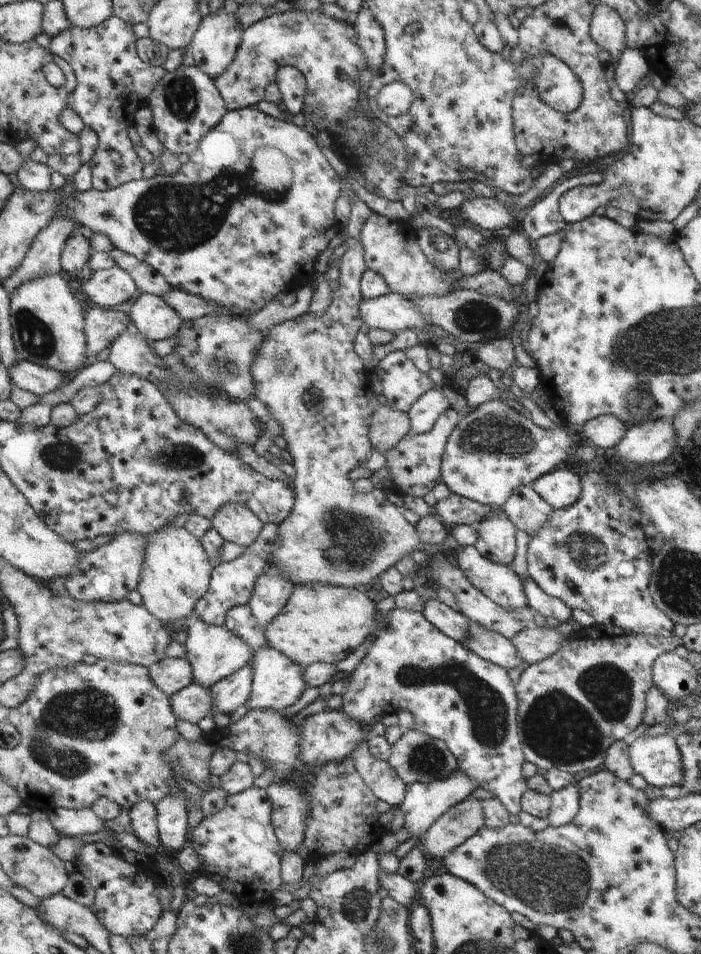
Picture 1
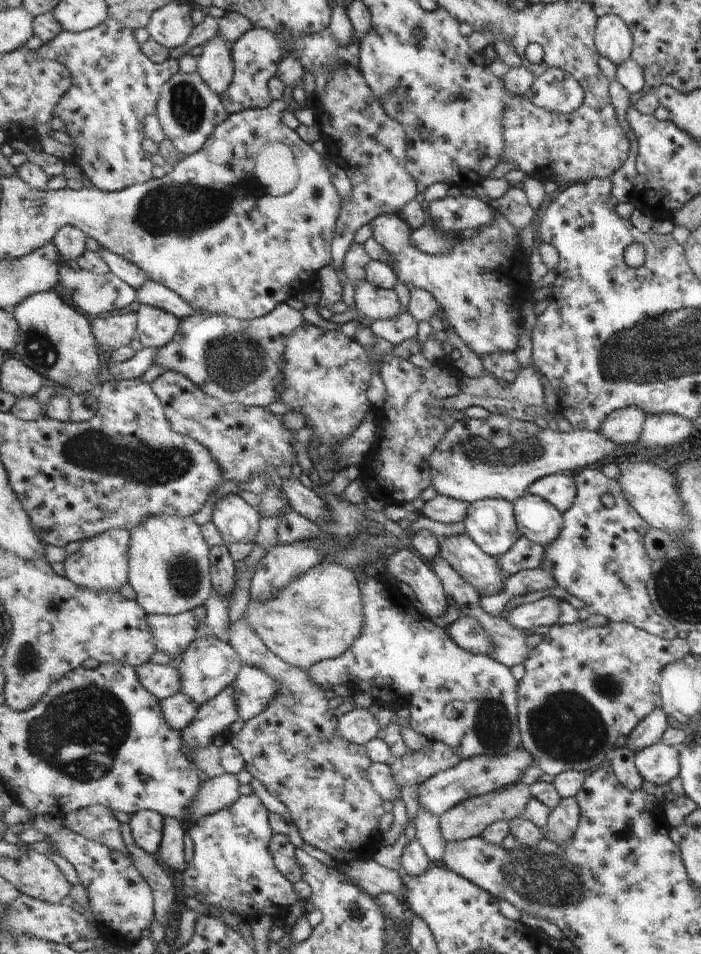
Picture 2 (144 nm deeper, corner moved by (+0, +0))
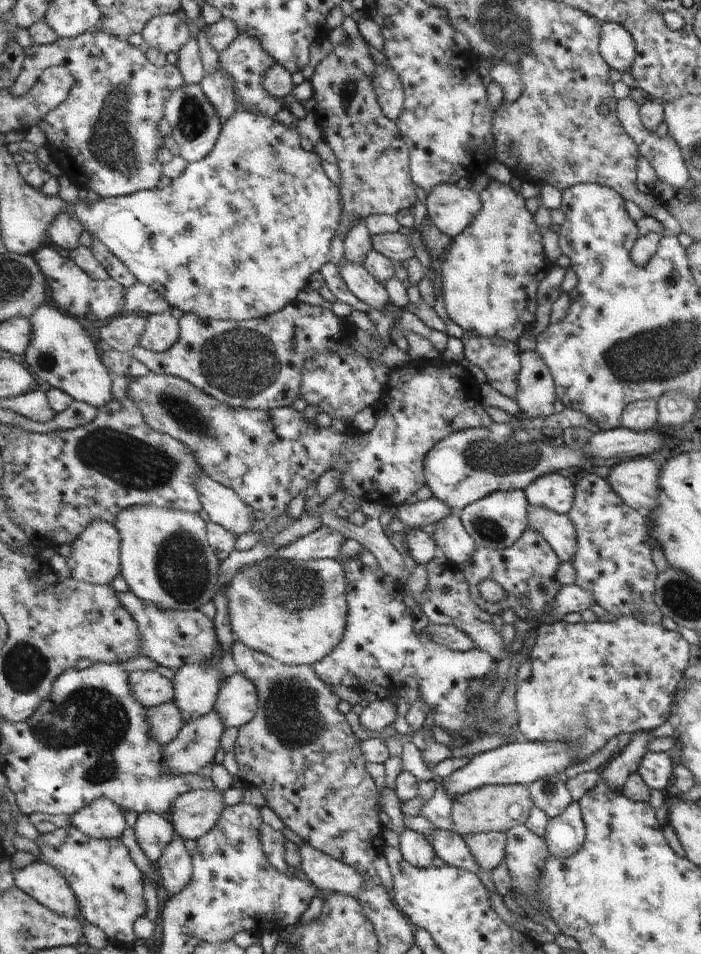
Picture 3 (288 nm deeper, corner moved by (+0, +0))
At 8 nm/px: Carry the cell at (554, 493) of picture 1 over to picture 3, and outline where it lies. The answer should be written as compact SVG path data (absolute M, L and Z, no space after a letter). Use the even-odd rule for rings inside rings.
M549 474L549 476L539 478L525 490L525 494L531 506L549 508L563 516L571 510L573 500L575 500L571 482L561 474Z

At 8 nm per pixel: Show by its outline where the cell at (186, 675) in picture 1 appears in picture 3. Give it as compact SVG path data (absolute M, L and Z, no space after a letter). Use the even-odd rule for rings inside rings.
M131 672L131 686L135 690L135 698L145 704L149 710L161 704L171 704L177 696L175 680L169 680L163 672Z

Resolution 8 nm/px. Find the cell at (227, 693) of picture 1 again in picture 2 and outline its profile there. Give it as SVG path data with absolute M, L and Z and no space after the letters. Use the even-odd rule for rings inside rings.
M233 684L227 690L223 690L223 694L201 706L201 710L195 716L195 722L187 730L183 730L183 740L185 740L183 752L191 760L191 746L213 748L213 736L227 730L229 724L237 722L239 718L241 714L239 714L237 686Z

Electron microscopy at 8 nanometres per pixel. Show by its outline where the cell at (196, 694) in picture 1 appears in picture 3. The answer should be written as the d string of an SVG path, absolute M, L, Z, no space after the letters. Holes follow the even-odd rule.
M175 702L151 708L149 720L151 720L151 736L155 736L165 746L171 744L177 736L181 736L185 726L183 710Z

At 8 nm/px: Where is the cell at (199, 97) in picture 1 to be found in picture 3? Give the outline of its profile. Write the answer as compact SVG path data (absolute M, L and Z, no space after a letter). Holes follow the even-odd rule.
M187 84L183 88L173 90L171 98L167 100L165 114L167 114L165 120L173 126L171 136L177 140L177 144L181 148L181 156L189 164L205 160L215 150L215 146L217 146L219 138L221 138L223 118L221 118L219 110L215 108L215 104L211 102L211 98L207 96L207 92L203 90L201 84Z

